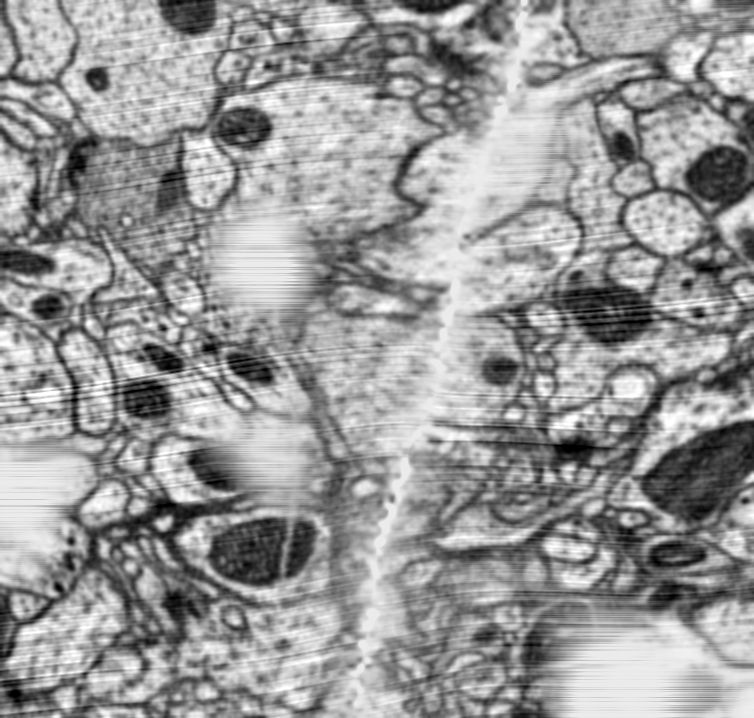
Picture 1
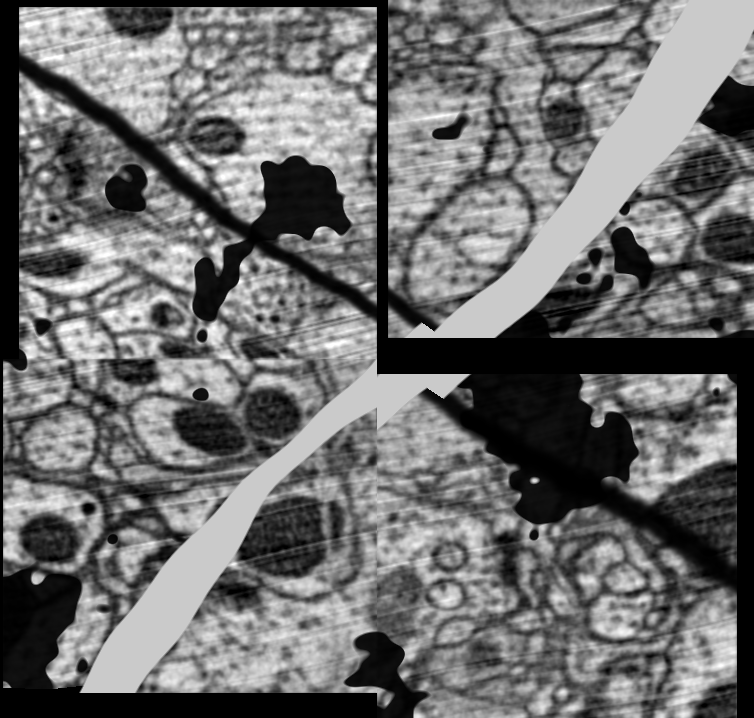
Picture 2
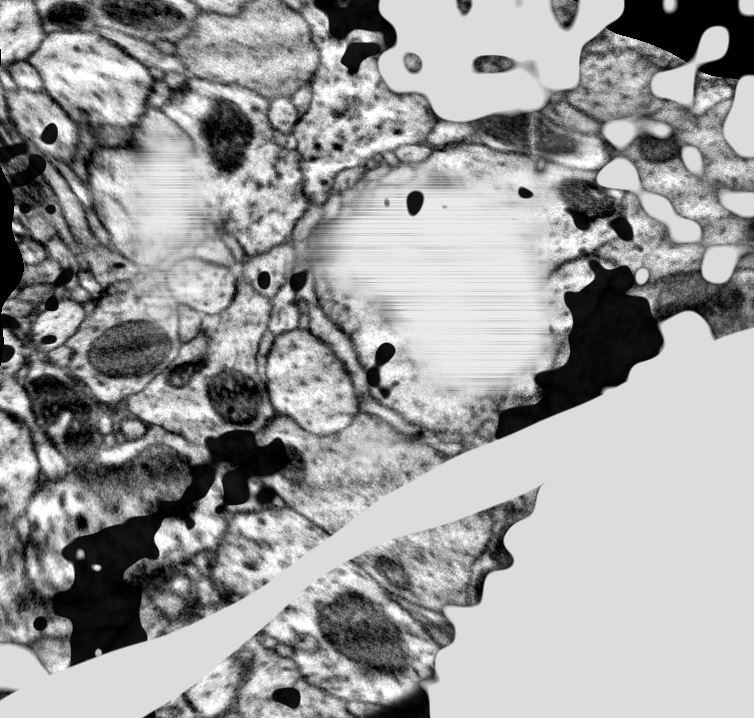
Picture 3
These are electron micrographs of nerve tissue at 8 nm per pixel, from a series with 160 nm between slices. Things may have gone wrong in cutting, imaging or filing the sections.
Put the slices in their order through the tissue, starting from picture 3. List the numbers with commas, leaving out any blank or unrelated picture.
3, 1, 2

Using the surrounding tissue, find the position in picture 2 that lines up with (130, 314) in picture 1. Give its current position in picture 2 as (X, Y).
(140, 307)

